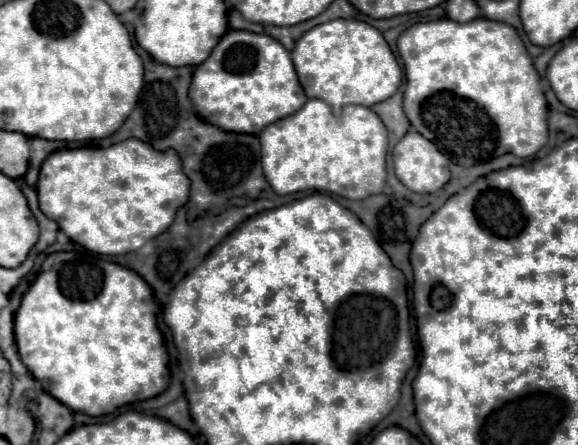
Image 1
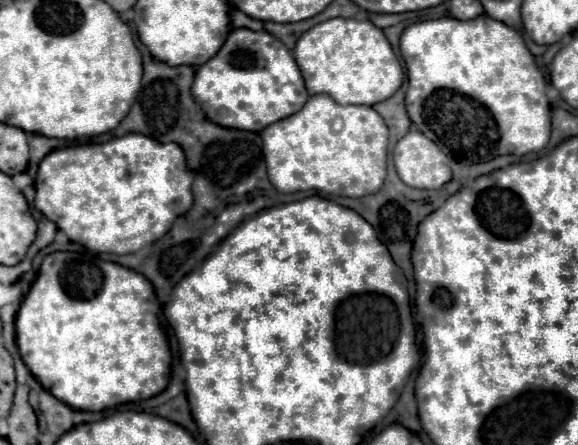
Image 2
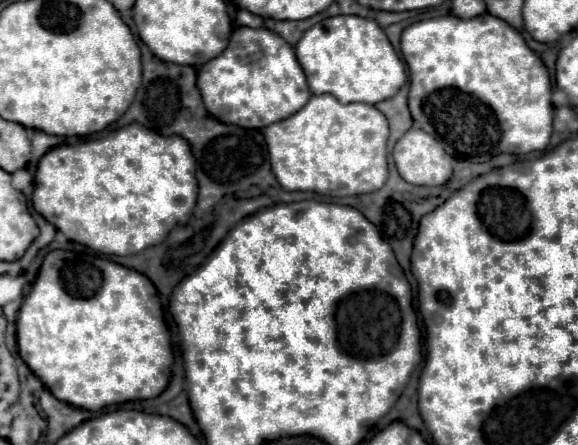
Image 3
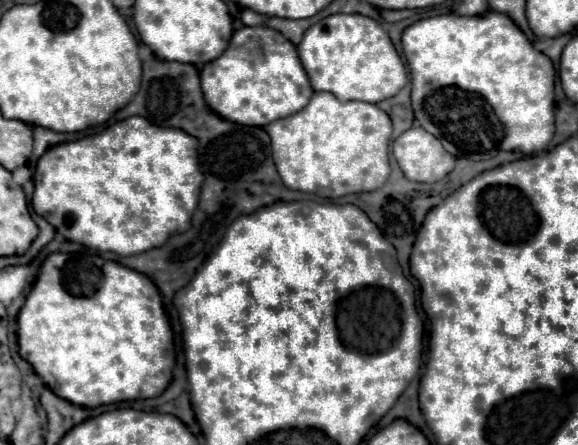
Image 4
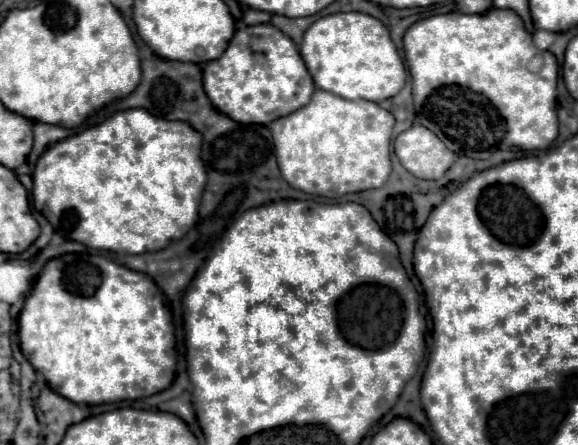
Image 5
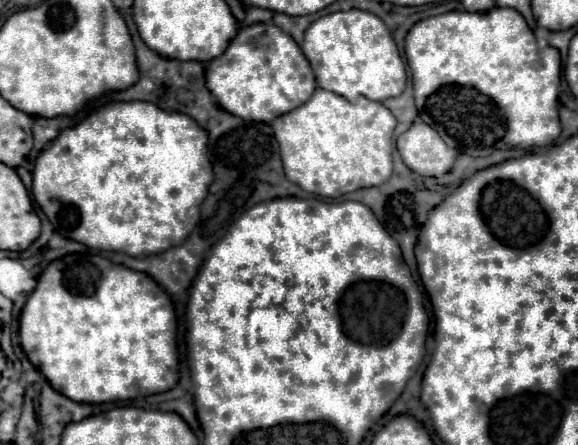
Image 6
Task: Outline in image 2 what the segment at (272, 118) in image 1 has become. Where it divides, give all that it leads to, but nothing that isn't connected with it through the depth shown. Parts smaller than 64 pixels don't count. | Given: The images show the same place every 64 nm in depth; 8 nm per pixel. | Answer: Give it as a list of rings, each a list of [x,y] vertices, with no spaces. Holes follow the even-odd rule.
[[[248,28],[232,30],[220,52],[198,68],[192,94],[212,122],[250,132],[260,132],[268,124],[292,116],[308,100],[304,78],[292,52],[266,30],[254,32]]]

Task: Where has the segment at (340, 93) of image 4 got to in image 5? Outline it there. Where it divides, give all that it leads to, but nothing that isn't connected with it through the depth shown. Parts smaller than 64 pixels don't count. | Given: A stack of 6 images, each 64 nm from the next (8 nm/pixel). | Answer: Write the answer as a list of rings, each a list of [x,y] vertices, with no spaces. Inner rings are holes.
[[[338,12],[324,16],[316,20],[306,32],[304,42],[300,44],[300,54],[314,78],[314,84],[320,90],[328,90],[340,98],[346,100],[370,100],[370,102],[382,102],[386,98],[396,96],[402,86],[406,84],[406,68],[402,58],[398,56],[398,50],[390,38],[388,28],[376,20],[374,16],[362,14],[362,12]]]

